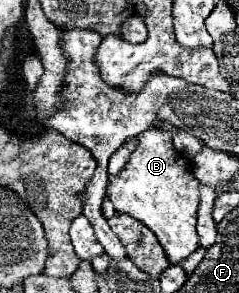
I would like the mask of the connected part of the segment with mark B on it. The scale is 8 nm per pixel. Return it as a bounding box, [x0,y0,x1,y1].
[107,129,199,265]

